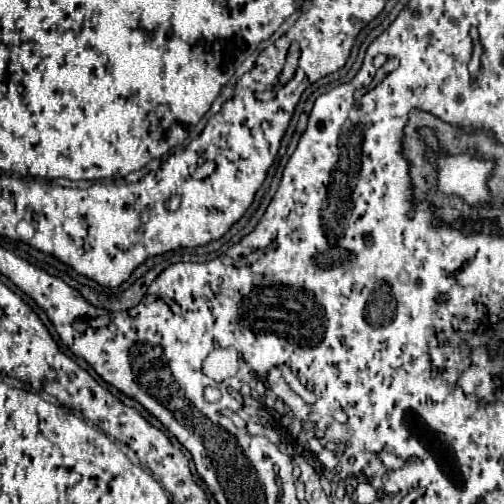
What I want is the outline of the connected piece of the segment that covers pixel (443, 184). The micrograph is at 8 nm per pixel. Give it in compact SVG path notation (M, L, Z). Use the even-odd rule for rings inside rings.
M471 155L435 157L437 163L437 189L447 195L463 195L469 205L485 205L489 189L485 187L487 175L493 169L491 161L475 159Z

